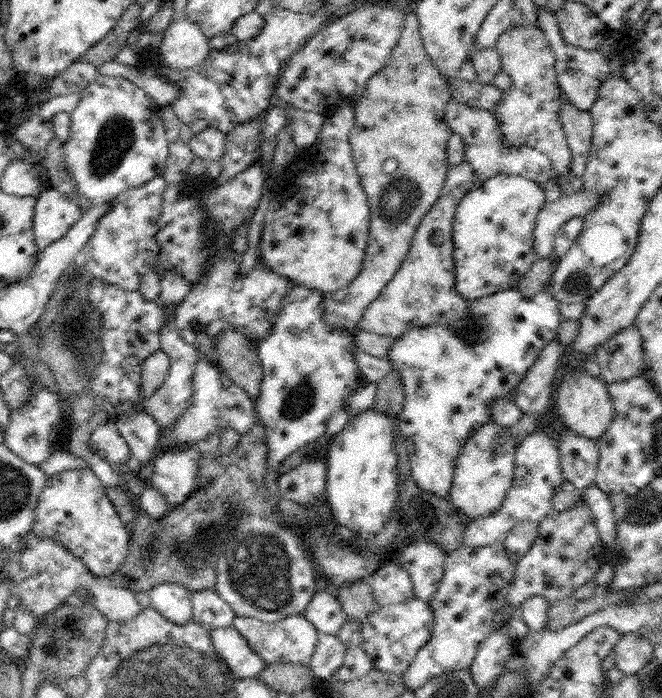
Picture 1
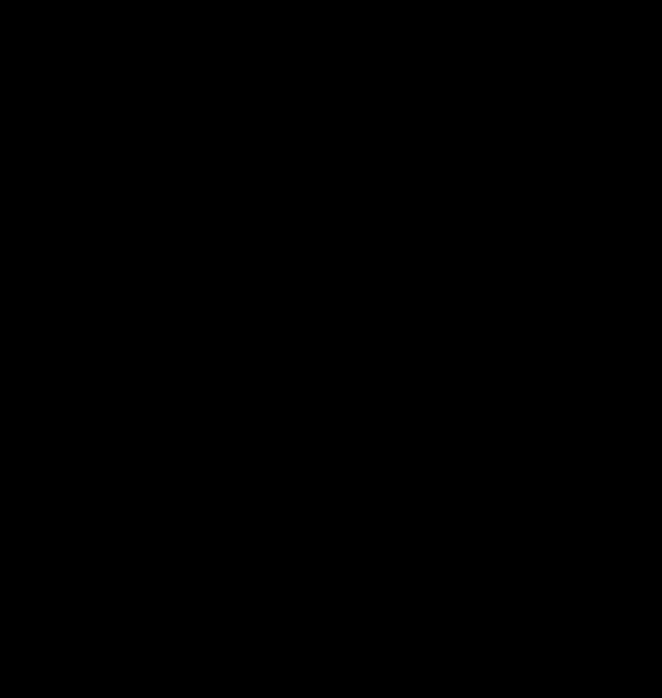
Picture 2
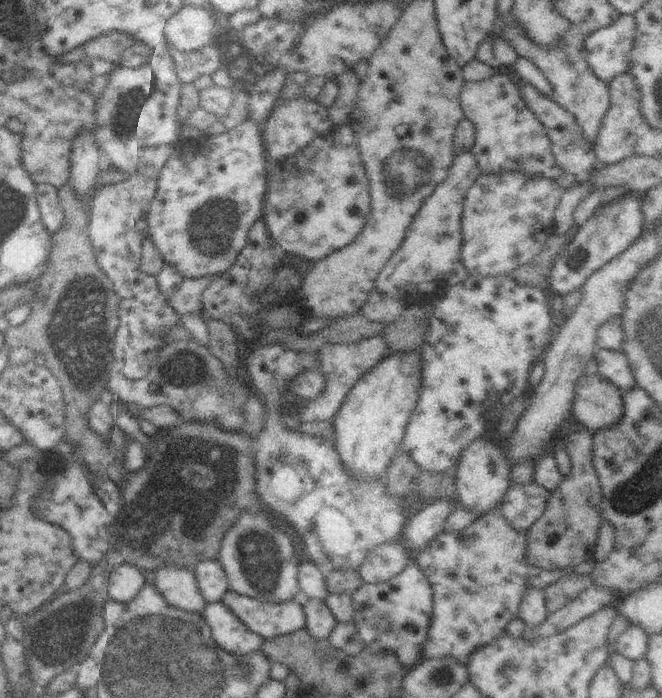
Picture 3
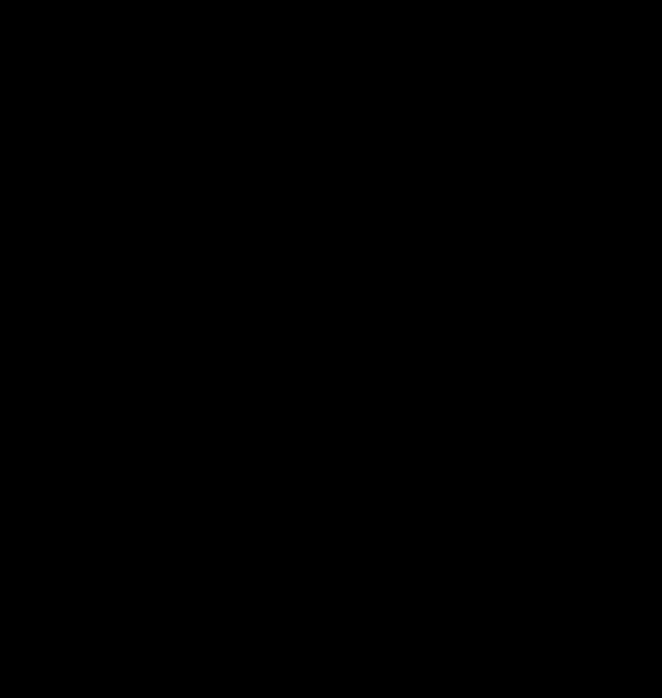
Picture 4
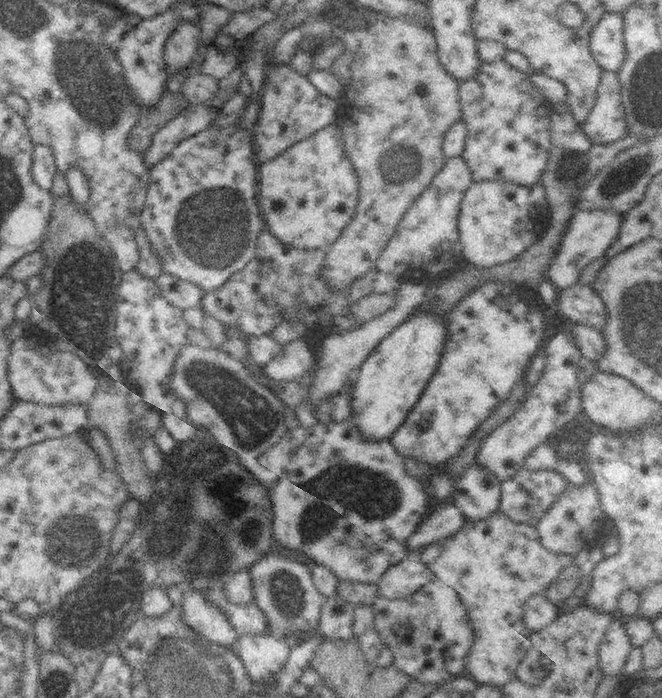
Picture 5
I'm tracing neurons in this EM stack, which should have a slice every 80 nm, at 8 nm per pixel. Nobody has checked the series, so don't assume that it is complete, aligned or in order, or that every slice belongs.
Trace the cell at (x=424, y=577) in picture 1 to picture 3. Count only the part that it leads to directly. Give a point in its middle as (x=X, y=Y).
(x=428, y=524)

